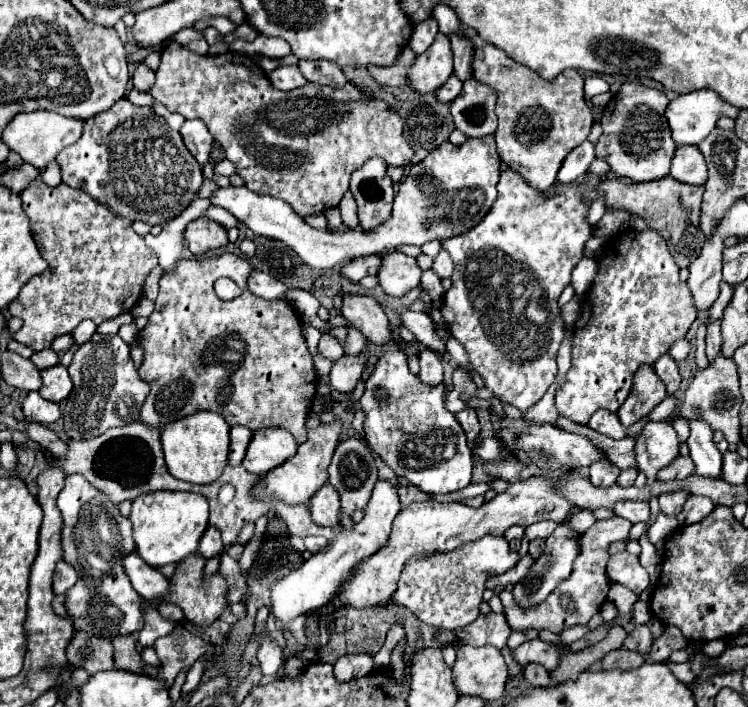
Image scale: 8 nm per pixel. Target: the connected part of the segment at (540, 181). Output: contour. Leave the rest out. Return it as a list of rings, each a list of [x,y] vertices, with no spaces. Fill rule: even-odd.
[[[492,44],[474,50],[472,74],[478,82],[490,84],[490,88],[498,92],[498,130],[494,138],[500,160],[532,184],[532,188],[548,190],[556,182],[556,174],[568,152],[588,138],[594,122],[584,100],[584,78],[578,70],[570,68],[560,72],[554,80],[544,80]]]

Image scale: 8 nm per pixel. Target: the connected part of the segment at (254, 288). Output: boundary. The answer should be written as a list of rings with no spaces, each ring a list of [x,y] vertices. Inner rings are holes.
[[[252,270],[252,276],[248,278],[248,290],[260,298],[284,298],[286,286],[280,280],[274,280],[272,276],[260,272],[260,270]]]

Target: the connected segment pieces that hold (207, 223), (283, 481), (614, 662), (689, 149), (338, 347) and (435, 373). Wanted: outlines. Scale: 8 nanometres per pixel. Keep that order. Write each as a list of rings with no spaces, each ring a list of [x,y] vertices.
[[[208,218],[192,220],[186,226],[184,236],[186,236],[188,248],[194,256],[202,256],[208,250],[216,250],[216,248],[222,248],[228,244],[226,228],[214,220],[208,220]]]
[[[338,420],[332,424],[320,424],[318,428],[310,430],[308,440],[298,446],[296,456],[290,458],[280,468],[274,468],[272,472],[268,472],[268,476],[264,476],[264,482],[258,484],[258,488],[254,488],[256,496],[274,494],[288,504],[306,504],[310,500],[310,496],[316,492],[316,488],[320,488],[328,480],[326,470],[330,466],[332,452],[336,450],[336,444],[340,442],[340,432],[342,432],[342,422],[338,422]]]
[[[618,648],[618,650],[608,652],[602,658],[602,670],[614,670],[614,668],[618,668],[618,670],[632,670],[632,668],[638,668],[642,662],[644,662],[642,654],[630,652],[626,648]]]
[[[678,146],[676,148],[670,174],[678,182],[694,184],[694,186],[702,186],[708,180],[708,168],[706,168],[704,156],[700,156],[700,150],[696,146]]]
[[[322,334],[322,338],[320,338],[320,342],[318,342],[318,352],[324,356],[324,358],[328,358],[328,360],[338,360],[342,354],[344,354],[344,350],[342,350],[342,344],[334,338],[334,336],[330,336],[330,334]]]
[[[424,350],[420,352],[420,372],[418,372],[418,380],[422,384],[430,384],[436,386],[444,380],[444,372],[442,372],[442,362],[440,356],[432,350]]]

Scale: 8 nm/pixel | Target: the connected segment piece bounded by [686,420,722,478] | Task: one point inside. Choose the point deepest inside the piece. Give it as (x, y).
(702, 449)

